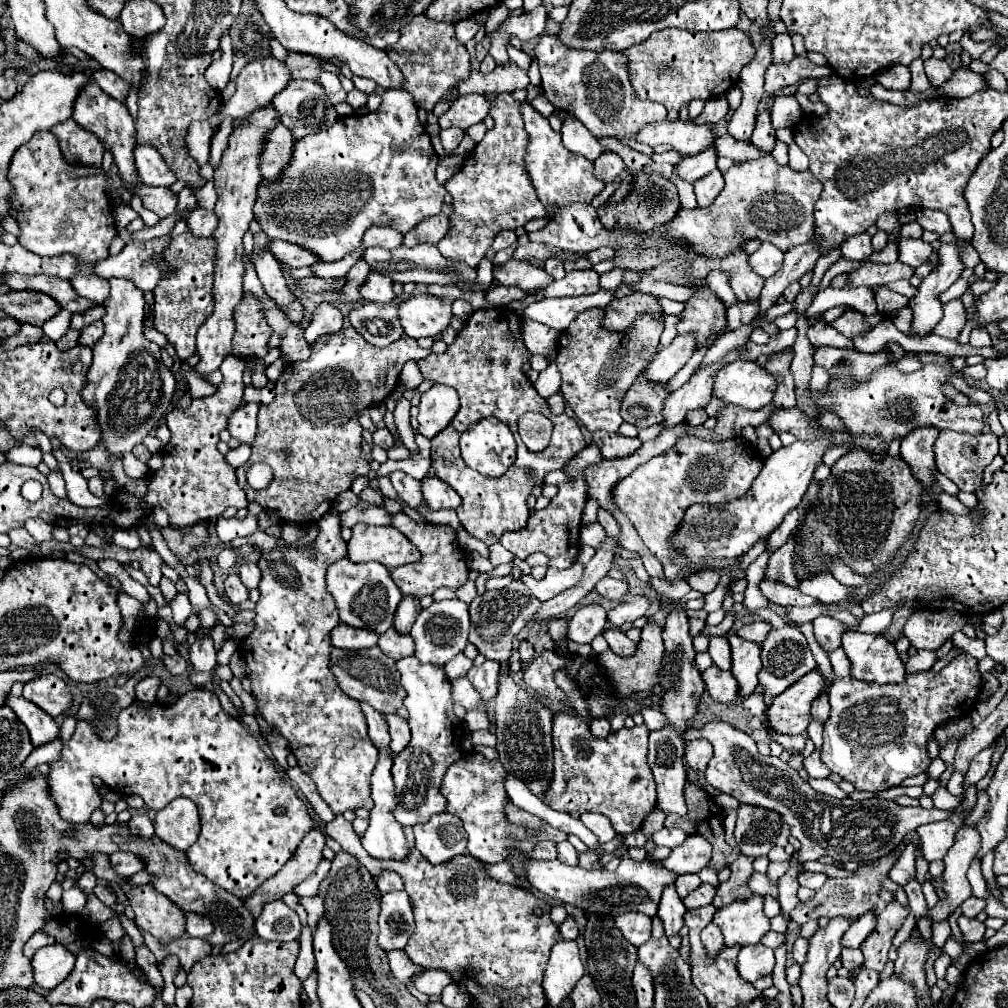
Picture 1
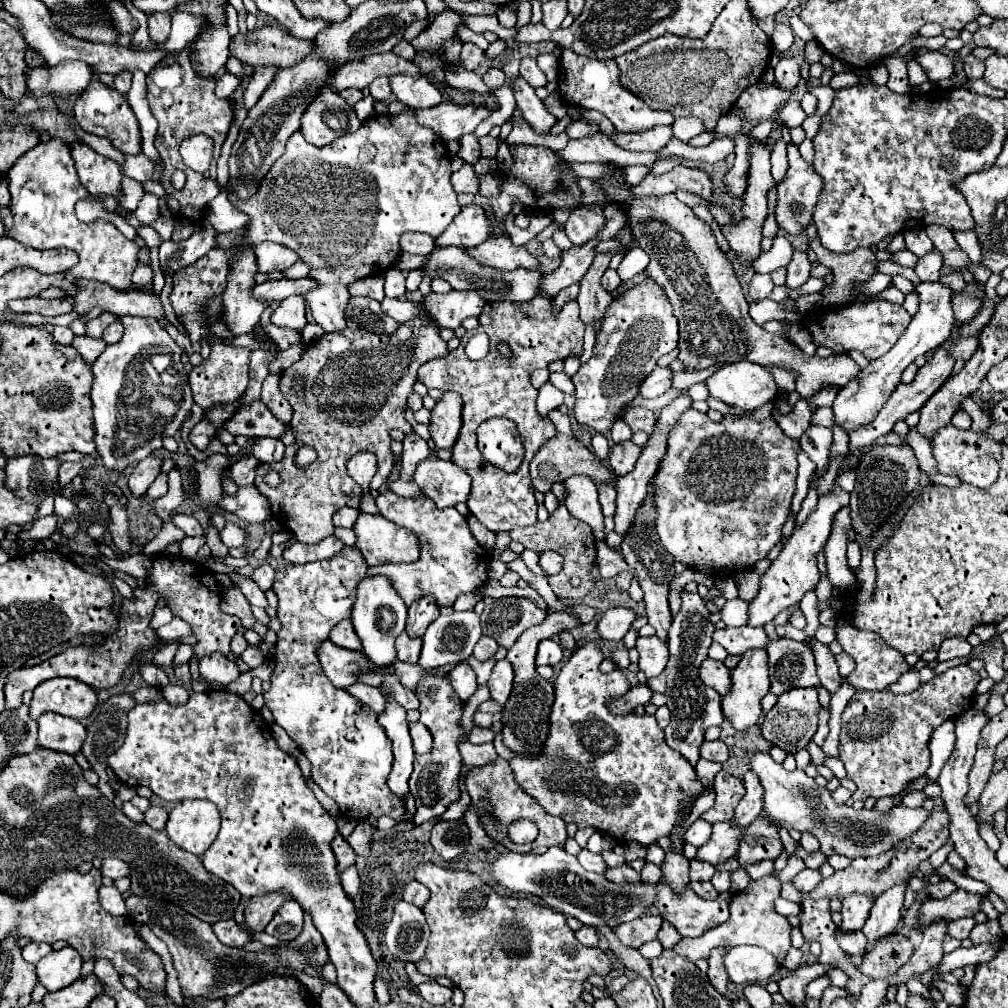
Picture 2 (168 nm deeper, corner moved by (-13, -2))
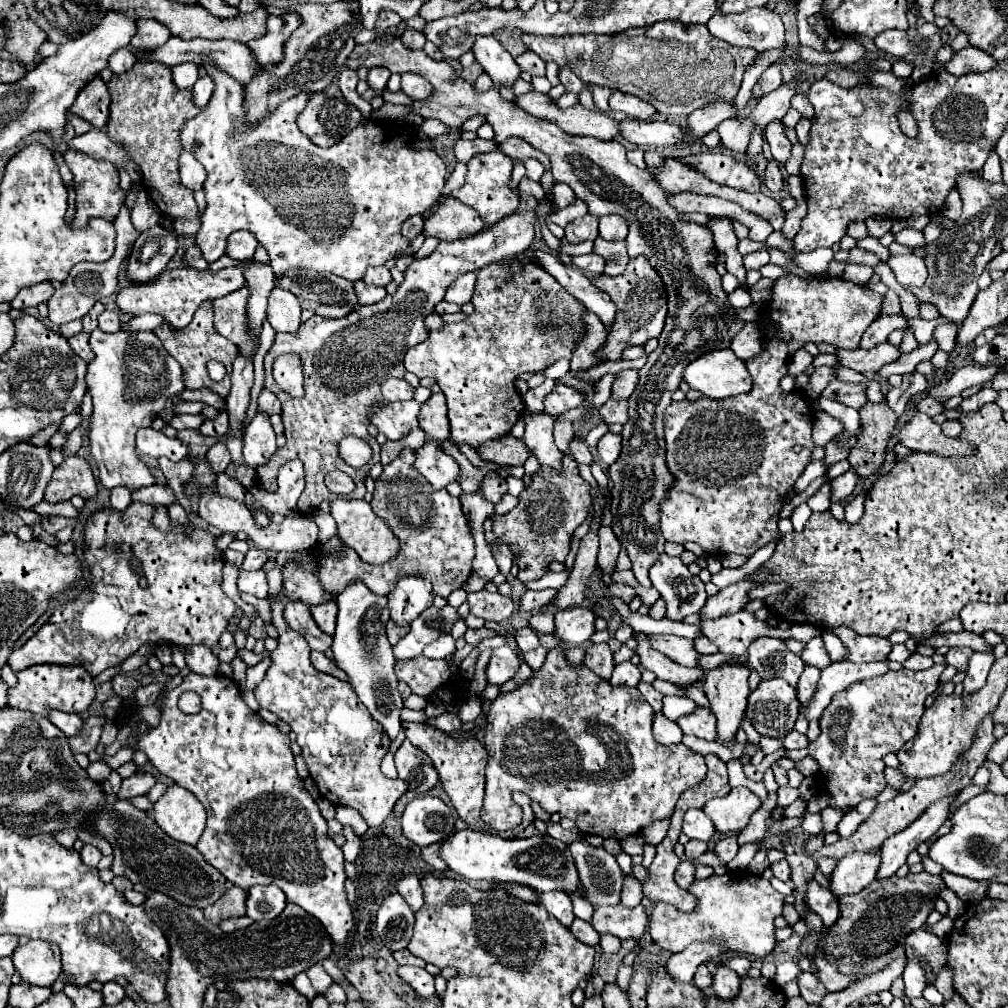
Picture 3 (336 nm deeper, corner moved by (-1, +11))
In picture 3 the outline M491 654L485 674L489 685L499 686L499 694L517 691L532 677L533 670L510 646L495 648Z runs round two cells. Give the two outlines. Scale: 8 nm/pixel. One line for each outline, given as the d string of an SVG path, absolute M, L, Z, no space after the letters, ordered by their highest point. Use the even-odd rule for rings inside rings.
M510 646L495 648L491 654L485 671L487 681L489 685L501 686L512 679L523 658Z
M521 661L512 679L499 686L499 694L505 695L517 691L523 683L526 683L532 677L532 674L533 670L528 667L525 661Z

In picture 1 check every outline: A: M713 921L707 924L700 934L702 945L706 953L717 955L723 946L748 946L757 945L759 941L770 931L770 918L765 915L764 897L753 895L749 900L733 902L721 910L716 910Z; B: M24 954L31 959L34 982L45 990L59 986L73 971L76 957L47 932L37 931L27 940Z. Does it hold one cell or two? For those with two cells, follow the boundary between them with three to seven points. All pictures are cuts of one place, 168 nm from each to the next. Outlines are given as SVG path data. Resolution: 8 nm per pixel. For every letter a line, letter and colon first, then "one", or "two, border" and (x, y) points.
A: two, border (712, 922), (720, 929), (725, 945)
B: two, border (56, 943), (41, 947), (31, 959)

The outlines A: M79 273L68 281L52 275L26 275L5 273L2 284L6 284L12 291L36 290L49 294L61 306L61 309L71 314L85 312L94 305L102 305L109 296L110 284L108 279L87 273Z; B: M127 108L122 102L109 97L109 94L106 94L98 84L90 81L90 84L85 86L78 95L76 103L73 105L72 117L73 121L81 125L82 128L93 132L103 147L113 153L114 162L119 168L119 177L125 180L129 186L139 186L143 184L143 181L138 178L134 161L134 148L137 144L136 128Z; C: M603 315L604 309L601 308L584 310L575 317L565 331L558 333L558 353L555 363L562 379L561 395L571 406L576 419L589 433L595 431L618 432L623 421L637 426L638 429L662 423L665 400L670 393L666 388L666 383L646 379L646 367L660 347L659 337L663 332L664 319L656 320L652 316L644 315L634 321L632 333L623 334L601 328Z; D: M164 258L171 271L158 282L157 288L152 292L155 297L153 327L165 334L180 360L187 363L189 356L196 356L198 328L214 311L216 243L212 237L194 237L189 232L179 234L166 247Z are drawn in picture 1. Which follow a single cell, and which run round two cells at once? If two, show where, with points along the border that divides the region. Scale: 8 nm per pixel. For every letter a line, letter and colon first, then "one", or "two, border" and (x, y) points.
A: two, border (70, 281), (72, 288), (78, 294), (88, 298), (94, 304)
B: one
C: two, border (645, 369), (632, 381), (632, 384), (624, 393), (619, 410), (623, 420)
D: one

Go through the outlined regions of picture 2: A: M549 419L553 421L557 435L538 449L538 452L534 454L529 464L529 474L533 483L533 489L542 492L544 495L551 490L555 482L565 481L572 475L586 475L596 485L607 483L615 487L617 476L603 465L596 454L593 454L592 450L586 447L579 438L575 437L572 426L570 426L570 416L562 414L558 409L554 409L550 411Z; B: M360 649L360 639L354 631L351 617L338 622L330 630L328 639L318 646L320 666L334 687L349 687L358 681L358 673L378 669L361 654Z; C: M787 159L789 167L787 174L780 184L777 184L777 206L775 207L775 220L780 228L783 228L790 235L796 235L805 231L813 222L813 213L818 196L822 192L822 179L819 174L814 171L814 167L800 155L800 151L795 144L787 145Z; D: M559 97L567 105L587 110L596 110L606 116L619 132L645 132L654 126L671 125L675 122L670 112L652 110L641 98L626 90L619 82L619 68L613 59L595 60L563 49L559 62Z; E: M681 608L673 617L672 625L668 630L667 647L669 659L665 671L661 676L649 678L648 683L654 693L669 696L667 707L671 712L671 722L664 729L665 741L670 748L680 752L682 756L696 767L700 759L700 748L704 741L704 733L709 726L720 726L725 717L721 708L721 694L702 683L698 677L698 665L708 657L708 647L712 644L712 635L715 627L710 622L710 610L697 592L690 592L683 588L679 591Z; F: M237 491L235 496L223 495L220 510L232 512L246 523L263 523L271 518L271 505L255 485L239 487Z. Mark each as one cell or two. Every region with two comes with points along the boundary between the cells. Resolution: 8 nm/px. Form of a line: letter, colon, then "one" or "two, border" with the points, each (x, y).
A: one
B: two, border (328, 639), (342, 647), (359, 650)
C: one
D: one
E: one
F: one

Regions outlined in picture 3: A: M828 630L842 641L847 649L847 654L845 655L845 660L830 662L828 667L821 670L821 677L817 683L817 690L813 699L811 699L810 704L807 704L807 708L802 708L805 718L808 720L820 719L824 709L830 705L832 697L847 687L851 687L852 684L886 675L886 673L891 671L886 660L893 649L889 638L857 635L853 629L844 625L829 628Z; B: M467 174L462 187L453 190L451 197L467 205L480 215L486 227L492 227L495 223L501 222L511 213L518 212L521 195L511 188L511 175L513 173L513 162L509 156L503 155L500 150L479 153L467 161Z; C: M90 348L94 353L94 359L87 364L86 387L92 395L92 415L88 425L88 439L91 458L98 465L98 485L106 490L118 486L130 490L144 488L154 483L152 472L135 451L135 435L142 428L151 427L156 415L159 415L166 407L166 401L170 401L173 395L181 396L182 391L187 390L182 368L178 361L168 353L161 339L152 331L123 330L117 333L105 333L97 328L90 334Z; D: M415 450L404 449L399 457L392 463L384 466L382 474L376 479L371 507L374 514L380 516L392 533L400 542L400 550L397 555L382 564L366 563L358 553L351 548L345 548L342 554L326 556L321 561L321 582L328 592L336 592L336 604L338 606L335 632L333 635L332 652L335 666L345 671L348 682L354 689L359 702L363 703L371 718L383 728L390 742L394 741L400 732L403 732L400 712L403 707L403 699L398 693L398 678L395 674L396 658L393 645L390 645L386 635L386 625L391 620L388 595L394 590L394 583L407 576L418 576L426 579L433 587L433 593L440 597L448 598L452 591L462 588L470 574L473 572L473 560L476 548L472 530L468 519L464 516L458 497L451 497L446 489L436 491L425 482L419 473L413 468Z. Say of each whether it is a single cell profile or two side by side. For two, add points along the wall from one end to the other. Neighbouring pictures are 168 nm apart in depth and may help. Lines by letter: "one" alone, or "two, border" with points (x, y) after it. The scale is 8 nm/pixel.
A: two, border (845, 661), (852, 663), (886, 661)
B: one
C: one
D: two, border (337, 594), (353, 579), (360, 579), (374, 592), (387, 595)

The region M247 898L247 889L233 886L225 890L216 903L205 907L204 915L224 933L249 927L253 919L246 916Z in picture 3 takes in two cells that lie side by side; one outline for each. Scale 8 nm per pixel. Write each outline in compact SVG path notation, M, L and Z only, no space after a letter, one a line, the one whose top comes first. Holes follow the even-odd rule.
M233 886L231 889L225 890L216 903L205 907L204 915L216 926L226 919L243 917L246 915L247 898L247 889Z
M243 915L243 917L234 917L231 919L226 919L225 921L221 921L221 923L217 926L224 933L231 933L233 931L249 927L252 922L253 919L250 919L250 917Z

